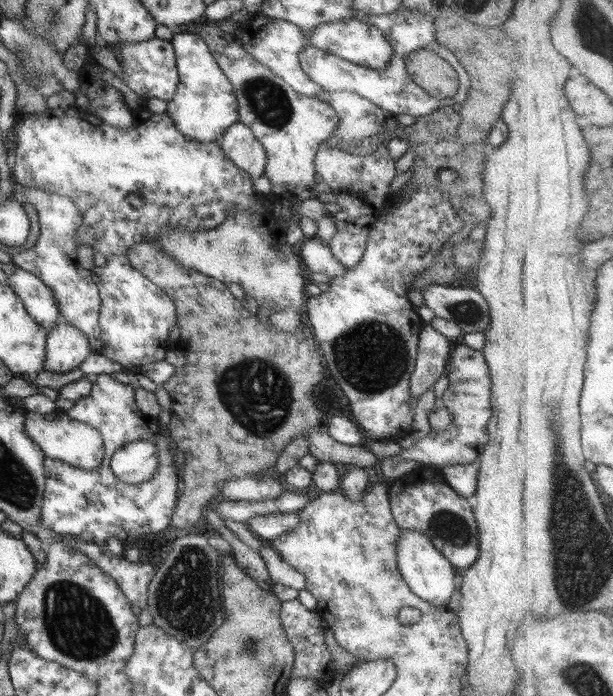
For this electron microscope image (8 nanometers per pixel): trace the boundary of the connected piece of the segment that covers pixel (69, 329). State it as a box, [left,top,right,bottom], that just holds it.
[42,318,92,374]

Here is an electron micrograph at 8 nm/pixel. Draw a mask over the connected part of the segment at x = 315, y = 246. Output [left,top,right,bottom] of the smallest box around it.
[300,238,346,280]

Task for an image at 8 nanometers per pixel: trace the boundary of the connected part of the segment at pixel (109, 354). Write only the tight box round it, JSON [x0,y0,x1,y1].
[91,254,176,371]

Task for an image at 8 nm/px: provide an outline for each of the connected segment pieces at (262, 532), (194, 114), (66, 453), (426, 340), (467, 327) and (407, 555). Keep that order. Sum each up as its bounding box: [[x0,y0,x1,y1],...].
[[245,512,300,540],[166,31,239,142],[24,410,105,472],[409,323,455,402],[422,285,490,332],[398,530,457,609]]

